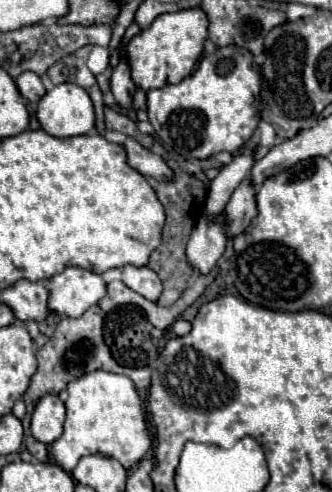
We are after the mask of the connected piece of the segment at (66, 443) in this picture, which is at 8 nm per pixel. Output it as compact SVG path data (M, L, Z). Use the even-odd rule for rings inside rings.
M108 371L86 373L68 383L65 407L64 433L50 445L50 453L68 473L76 467L82 455L94 455L98 451L114 457L126 469L130 469L146 455L152 445L146 429L142 401L130 377Z

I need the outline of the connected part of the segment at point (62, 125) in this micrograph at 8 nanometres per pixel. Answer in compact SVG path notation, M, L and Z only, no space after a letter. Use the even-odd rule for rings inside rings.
M74 83L52 87L40 99L36 117L52 137L86 135L96 121L90 95Z

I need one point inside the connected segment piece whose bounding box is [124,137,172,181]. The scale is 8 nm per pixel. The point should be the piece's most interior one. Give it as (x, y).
(144, 161)

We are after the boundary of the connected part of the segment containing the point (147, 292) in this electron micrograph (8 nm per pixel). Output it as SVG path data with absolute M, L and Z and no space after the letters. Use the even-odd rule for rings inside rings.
M124 265L122 267L122 281L142 297L156 301L162 293L162 283L158 275L148 269L148 267L134 267L134 265Z

